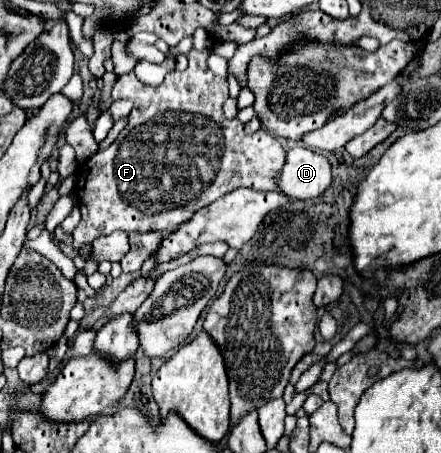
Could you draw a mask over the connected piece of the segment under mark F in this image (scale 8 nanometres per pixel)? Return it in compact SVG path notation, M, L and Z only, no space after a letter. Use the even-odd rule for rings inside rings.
M190 51L188 53L188 69L186 71L170 71L166 75L166 79L162 81L162 85L158 87L150 87L150 85L144 85L134 73L126 73L126 75L120 75L112 87L112 97L118 99L118 97L128 97L134 101L134 109L130 113L130 123L128 127L120 133L120 137L108 145L106 149L98 151L94 157L90 157L82 169L84 173L80 173L80 167L78 167L78 173L76 173L76 195L78 195L78 203L80 203L80 211L82 211L82 221L78 223L78 227L74 229L72 237L74 237L74 249L80 249L82 245L86 243L92 243L96 237L102 237L102 235L110 235L112 231L138 231L138 233L146 233L146 231L172 231L176 229L176 225L188 221L188 217L192 217L192 213L196 213L198 209L210 205L212 201L216 201L218 197L238 189L238 187L248 187L248 189L256 189L256 191L274 191L276 189L276 183L274 183L274 175L284 167L284 147L280 145L280 141L276 137L270 137L270 133L266 133L264 129L256 131L256 133L246 133L244 131L244 125L236 119L226 119L224 113L222 113L222 103L228 99L228 83L224 77L216 77L208 65L206 65L206 57L210 53L208 51Z

